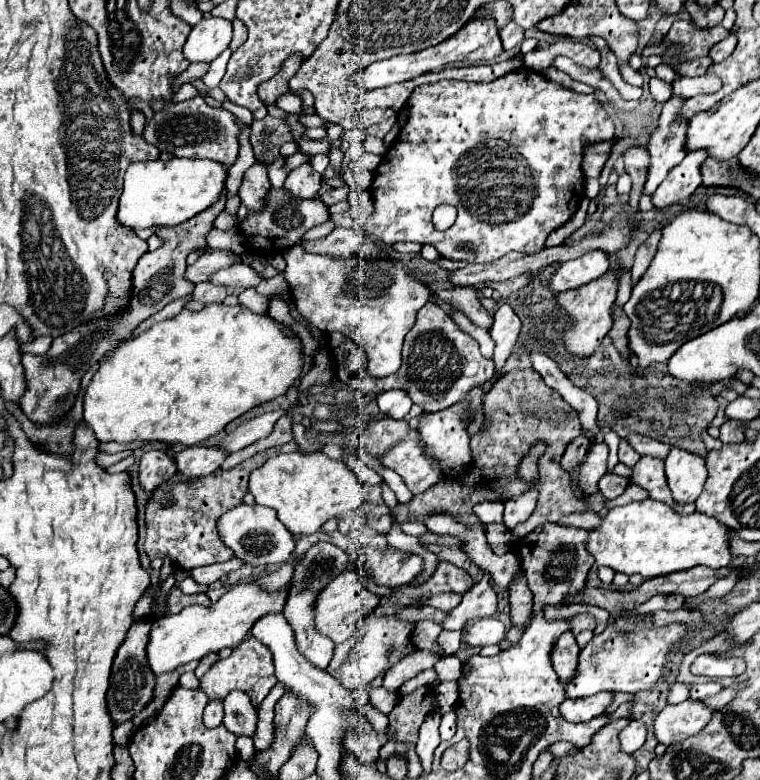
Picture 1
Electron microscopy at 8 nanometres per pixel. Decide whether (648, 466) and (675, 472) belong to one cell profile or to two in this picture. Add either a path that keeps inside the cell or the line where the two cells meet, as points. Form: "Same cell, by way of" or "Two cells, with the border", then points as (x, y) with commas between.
Two cells, with the border (664, 460), (666, 479), (668, 480), (668, 487), (670, 487), (672, 492), (672, 499), (682, 505), (694, 502)

